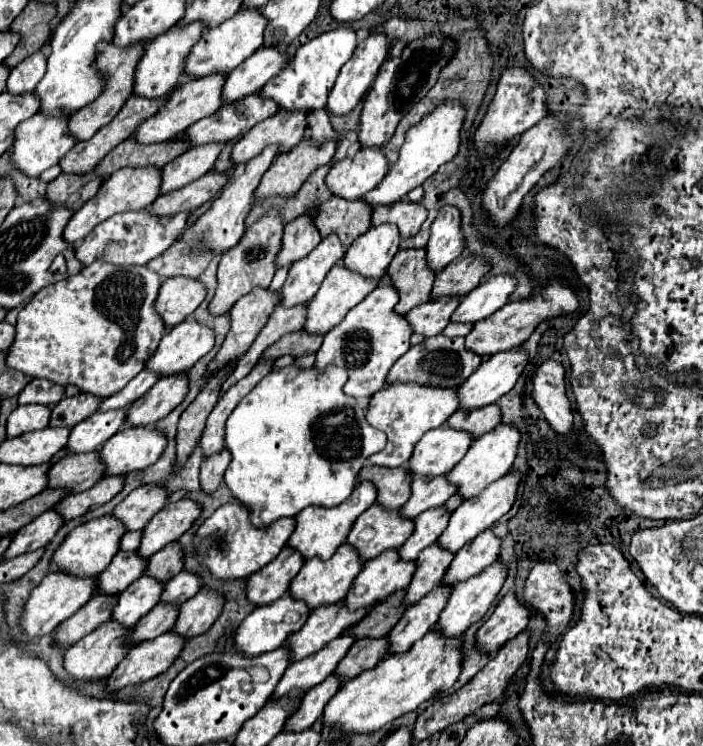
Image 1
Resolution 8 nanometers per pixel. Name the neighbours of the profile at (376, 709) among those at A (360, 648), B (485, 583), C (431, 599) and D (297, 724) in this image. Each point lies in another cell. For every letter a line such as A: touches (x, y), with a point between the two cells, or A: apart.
A: touches (367, 669)
B: touches (445, 633)
C: touches (413, 643)
D: touches (329, 701)

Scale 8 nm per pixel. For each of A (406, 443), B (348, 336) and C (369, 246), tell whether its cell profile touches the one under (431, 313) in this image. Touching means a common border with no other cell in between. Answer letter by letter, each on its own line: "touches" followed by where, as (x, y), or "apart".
A: apart
B: touches (409, 324)
C: apart

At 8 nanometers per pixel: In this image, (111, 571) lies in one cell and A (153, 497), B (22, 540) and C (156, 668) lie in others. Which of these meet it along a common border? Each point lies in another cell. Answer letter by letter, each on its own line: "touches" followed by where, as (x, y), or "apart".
A: apart
B: apart
C: apart

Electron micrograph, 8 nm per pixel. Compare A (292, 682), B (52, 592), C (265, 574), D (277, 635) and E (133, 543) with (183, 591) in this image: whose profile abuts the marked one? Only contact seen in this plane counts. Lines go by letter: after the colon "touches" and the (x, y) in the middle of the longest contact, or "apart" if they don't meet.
A: apart
B: apart
C: apart
D: apart
E: apart

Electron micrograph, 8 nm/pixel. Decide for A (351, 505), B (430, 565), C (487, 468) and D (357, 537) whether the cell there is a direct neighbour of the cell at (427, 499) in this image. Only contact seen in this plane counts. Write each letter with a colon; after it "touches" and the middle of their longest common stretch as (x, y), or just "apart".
A: apart
B: apart
C: touches (452, 483)
D: touches (405, 516)

